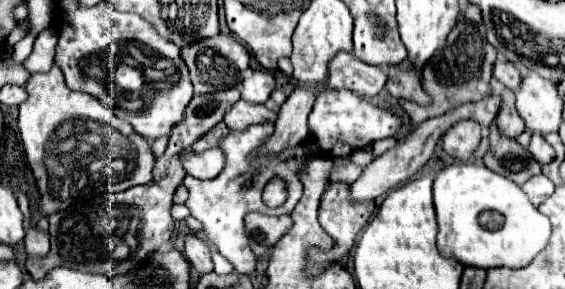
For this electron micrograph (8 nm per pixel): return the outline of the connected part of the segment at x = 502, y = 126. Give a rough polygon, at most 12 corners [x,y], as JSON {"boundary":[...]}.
{"boundary":[[502,89],[496,125],[504,137],[516,139],[524,123],[514,107],[514,93]]}

